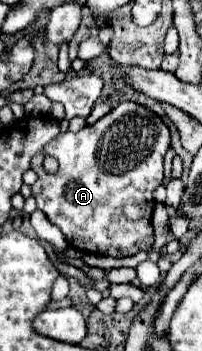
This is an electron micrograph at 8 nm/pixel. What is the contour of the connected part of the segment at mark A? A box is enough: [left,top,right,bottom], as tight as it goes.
[31,101,171,257]

